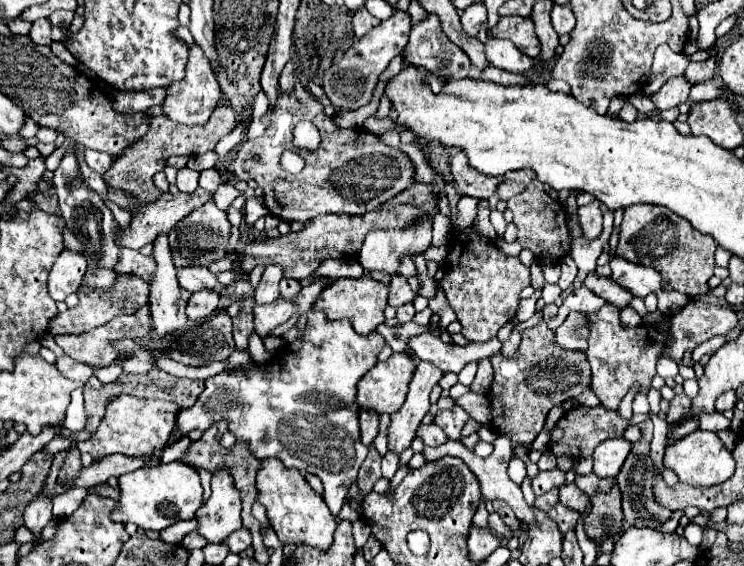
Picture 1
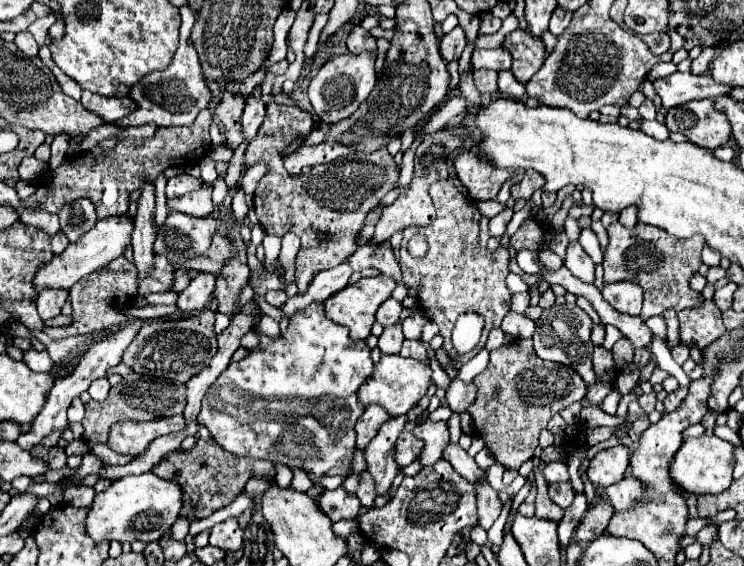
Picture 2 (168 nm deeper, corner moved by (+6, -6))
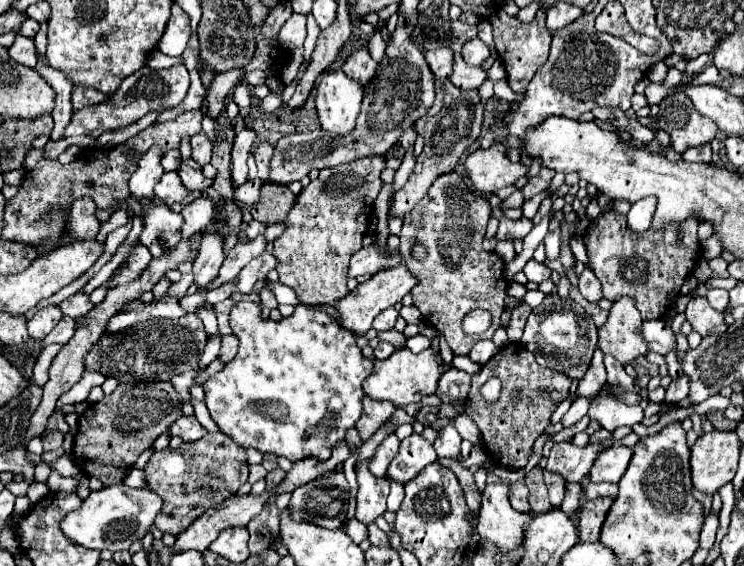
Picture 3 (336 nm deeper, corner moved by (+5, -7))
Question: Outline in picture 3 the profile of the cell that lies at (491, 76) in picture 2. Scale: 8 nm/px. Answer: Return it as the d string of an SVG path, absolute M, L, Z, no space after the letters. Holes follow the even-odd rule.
M456 54L454 72L452 72L452 76L450 76L450 80L452 80L454 86L458 86L458 88L462 88L462 90L474 90L474 88L480 88L486 78L488 78L486 70L468 66L468 64L464 62L464 58L462 58L460 54Z

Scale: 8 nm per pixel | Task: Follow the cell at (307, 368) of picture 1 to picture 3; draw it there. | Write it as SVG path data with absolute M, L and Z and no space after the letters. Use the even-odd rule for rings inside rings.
M238 302L230 312L232 332L240 338L238 354L222 372L204 382L206 406L216 426L242 448L284 456L290 462L304 458L328 460L332 448L344 440L346 430L354 428L362 416L362 382L372 374L372 360L362 356L356 336L346 332L320 306L298 304L294 314L274 322L260 318L260 306L254 302Z

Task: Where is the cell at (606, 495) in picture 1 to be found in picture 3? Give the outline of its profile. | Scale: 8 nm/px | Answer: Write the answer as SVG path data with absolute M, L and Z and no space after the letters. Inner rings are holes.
M596 498L586 500L578 512L578 536L580 542L596 542L600 538L602 524L606 520L606 514L612 506L610 498Z

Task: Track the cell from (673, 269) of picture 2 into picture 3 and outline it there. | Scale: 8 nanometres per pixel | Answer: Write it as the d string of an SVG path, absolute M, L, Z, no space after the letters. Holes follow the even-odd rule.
M614 210L598 216L590 224L584 244L590 260L588 266L602 282L604 298L614 302L620 296L632 296L642 312L642 320L662 318L672 308L674 298L680 294L680 288L686 276L692 272L700 252L696 220L688 220L682 224L682 228L666 230L664 240L654 242L648 240L648 236L630 232L626 218Z

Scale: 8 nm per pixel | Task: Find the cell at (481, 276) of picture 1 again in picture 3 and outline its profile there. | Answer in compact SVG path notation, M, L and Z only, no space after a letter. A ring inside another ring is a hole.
M456 172L446 176L438 176L438 180L430 186L428 196L404 218L404 226L400 232L400 256L408 266L418 284L412 288L414 306L422 312L422 318L440 330L452 348L454 354L468 356L474 342L470 336L464 336L460 322L462 318L476 308L488 310L492 314L492 324L486 332L482 332L476 340L492 338L492 334L500 328L500 314L506 310L504 298L506 280L504 280L504 260L498 252L488 252L482 248L484 232L492 208L486 198L468 190L462 178ZM414 242L422 242L428 248L428 258L416 262L408 256L408 248Z

